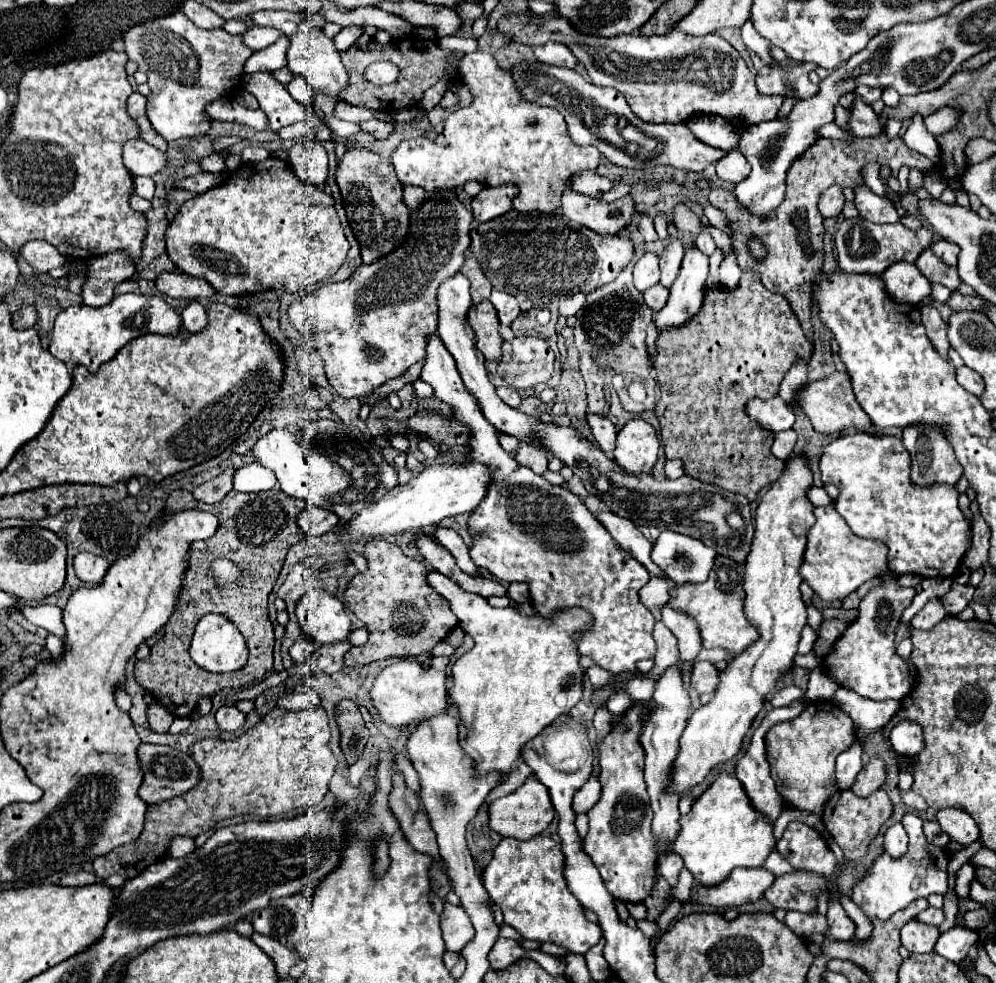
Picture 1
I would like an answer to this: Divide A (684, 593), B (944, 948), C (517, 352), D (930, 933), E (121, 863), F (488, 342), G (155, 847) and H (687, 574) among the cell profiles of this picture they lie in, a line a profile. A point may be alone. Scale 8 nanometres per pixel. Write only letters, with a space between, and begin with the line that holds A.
A
B
C
D
E G
F
H

